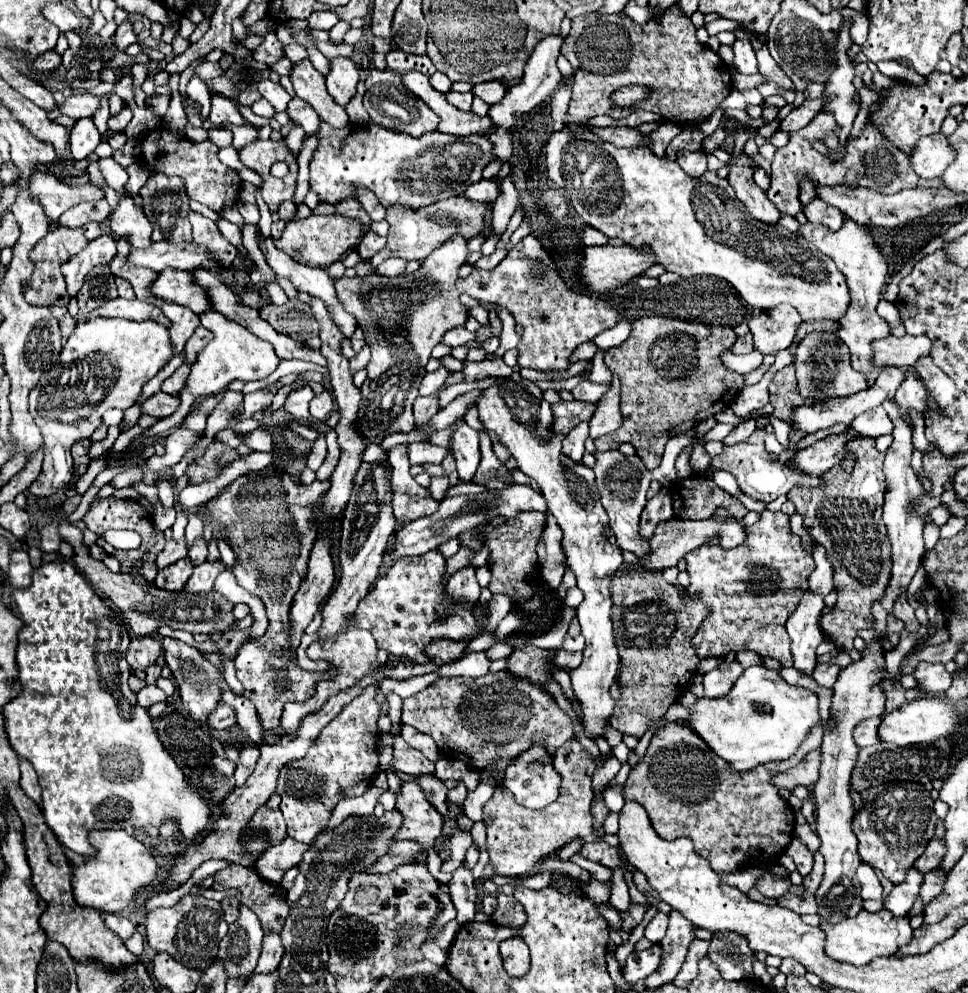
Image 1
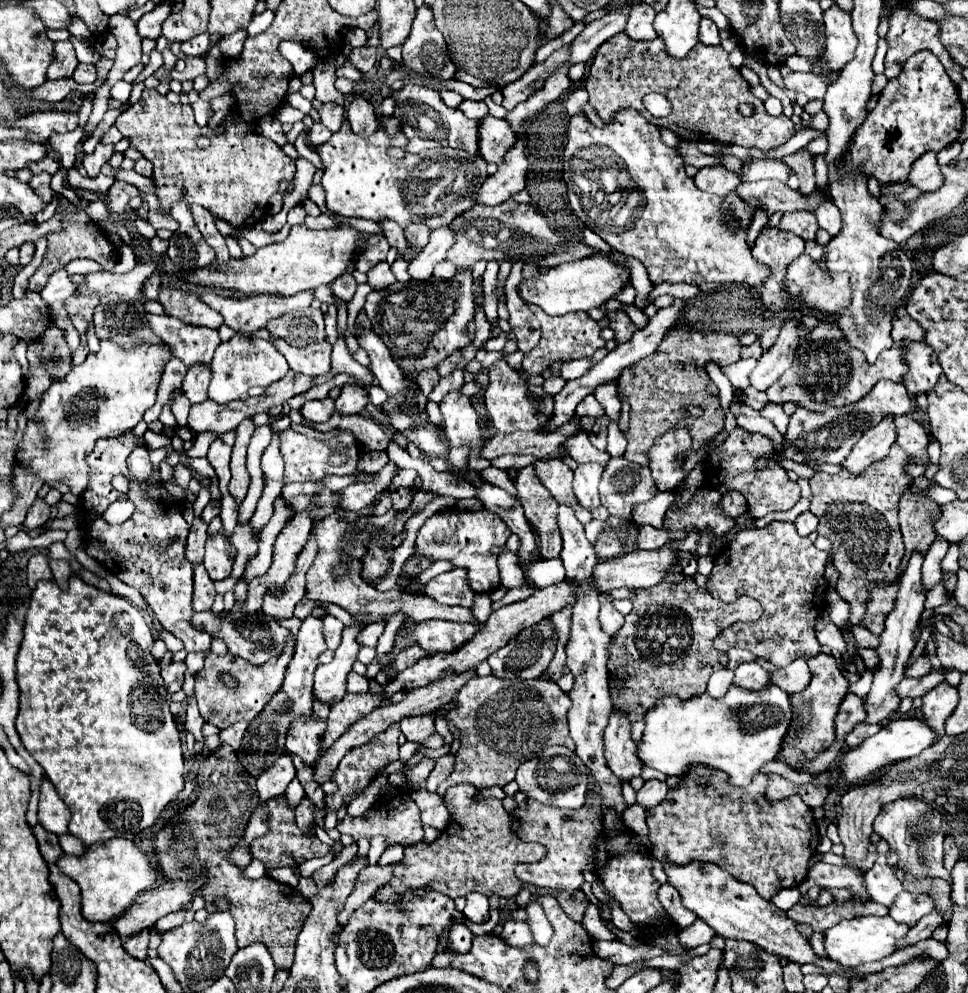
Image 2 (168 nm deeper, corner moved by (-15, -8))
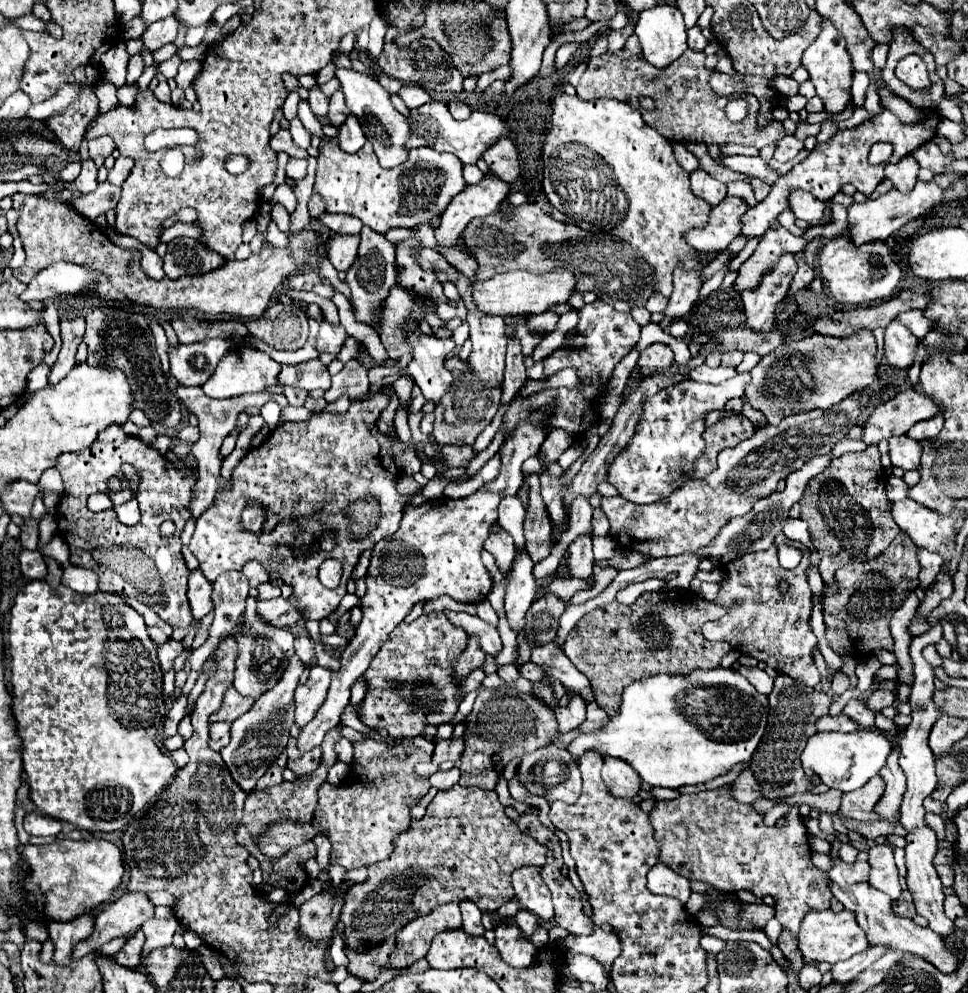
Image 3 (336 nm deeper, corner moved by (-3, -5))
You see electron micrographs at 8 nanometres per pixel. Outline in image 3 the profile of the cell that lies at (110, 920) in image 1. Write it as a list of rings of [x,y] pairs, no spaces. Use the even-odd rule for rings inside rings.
[[[138,931],[134,937],[130,937],[126,941],[126,945],[114,957],[114,961],[118,965],[124,965],[126,969],[138,969],[140,967],[140,959],[142,959],[142,947],[144,947],[144,933]]]

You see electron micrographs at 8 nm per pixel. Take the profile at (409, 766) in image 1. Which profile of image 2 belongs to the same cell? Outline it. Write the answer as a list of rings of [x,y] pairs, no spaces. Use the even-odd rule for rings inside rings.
[[[472,784],[450,786],[444,796],[444,804],[452,810],[450,826],[432,844],[420,842],[404,850],[404,860],[396,864],[390,884],[380,888],[376,900],[398,900],[398,894],[408,888],[428,886],[450,898],[480,892],[490,896],[492,892],[502,898],[512,898],[522,888],[522,882],[514,874],[518,862],[538,862],[544,858],[540,844],[526,844],[516,840],[510,832],[510,814],[504,810],[498,798],[474,802],[478,790]]]

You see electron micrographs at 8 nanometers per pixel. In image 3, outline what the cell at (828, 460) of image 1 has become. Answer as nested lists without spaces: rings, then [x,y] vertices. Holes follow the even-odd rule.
[[[918,389],[900,391],[892,401],[876,407],[870,415],[862,441],[876,445],[882,439],[904,435],[918,421],[928,421],[940,415],[940,405]]]

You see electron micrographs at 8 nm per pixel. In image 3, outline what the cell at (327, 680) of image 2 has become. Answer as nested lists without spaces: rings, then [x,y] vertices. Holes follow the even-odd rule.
[[[314,665],[310,669],[308,683],[296,689],[296,695],[294,695],[294,707],[296,707],[294,725],[296,727],[304,727],[316,715],[318,707],[324,703],[324,697],[330,685],[330,675],[332,675],[330,669]]]

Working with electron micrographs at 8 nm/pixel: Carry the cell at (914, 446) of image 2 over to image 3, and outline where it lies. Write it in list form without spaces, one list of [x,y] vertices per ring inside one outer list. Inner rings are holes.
[[[906,435],[890,439],[890,459],[894,467],[900,467],[904,471],[918,469],[920,455],[922,455],[922,447],[918,445],[918,441],[908,439]]]

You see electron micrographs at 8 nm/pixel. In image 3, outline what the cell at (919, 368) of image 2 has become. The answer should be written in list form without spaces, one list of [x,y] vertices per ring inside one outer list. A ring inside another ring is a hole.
[[[892,321],[884,329],[884,353],[890,365],[908,369],[914,361],[916,345],[918,345],[918,339],[912,337],[912,333],[900,321]]]

